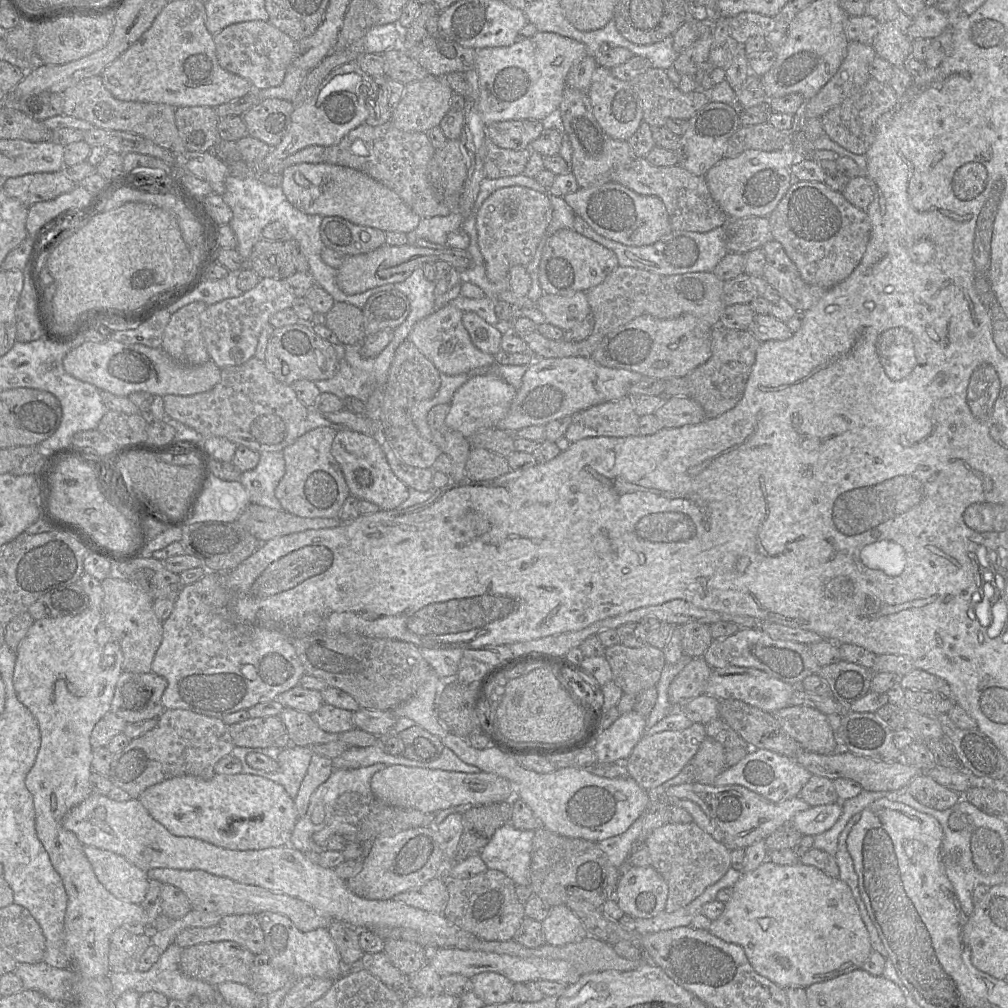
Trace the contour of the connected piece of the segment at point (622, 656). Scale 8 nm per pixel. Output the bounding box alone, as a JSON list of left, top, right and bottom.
[604,643,666,695]

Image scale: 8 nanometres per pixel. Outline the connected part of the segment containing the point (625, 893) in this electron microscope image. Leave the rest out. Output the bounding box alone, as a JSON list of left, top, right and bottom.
[616,865,668,918]

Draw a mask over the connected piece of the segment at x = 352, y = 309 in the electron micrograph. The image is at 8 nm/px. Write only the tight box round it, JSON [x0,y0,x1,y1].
[325,302,366,346]

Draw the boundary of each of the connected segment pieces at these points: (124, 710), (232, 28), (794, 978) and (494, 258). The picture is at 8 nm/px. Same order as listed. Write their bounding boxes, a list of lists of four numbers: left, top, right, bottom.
[[110,671,167,723],[213,21,297,89],[710,859,872,989],[477,186,552,282]]

